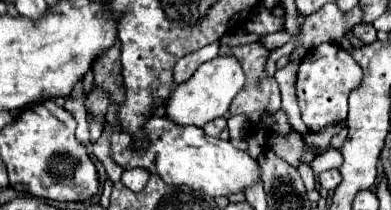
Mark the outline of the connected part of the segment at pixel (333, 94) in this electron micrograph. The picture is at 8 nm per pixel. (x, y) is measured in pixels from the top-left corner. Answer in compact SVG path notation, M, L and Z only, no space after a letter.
M322 44L306 52L302 60L302 74L296 80L296 98L300 114L310 132L320 132L330 124L338 124L348 116L348 94L360 86L362 70L356 60L338 44Z

